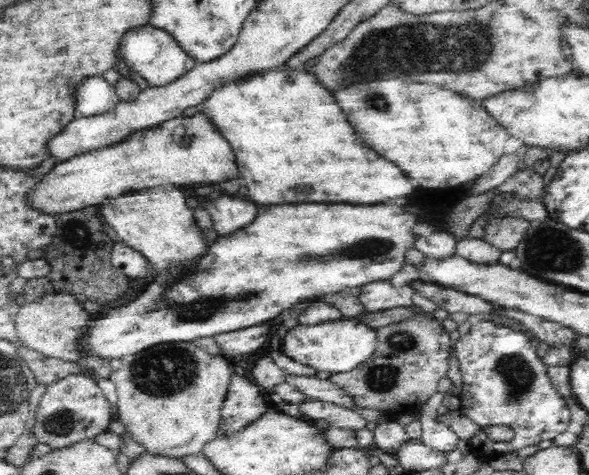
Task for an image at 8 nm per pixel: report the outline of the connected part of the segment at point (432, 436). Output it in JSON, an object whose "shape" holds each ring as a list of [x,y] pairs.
{"shape":[[[441,391],[432,394],[421,406],[419,421],[422,424],[422,433],[419,436],[421,443],[436,450],[441,450],[453,457],[457,455],[456,445],[459,442],[457,434],[451,430],[449,424],[439,420],[438,408],[449,401]]]}

